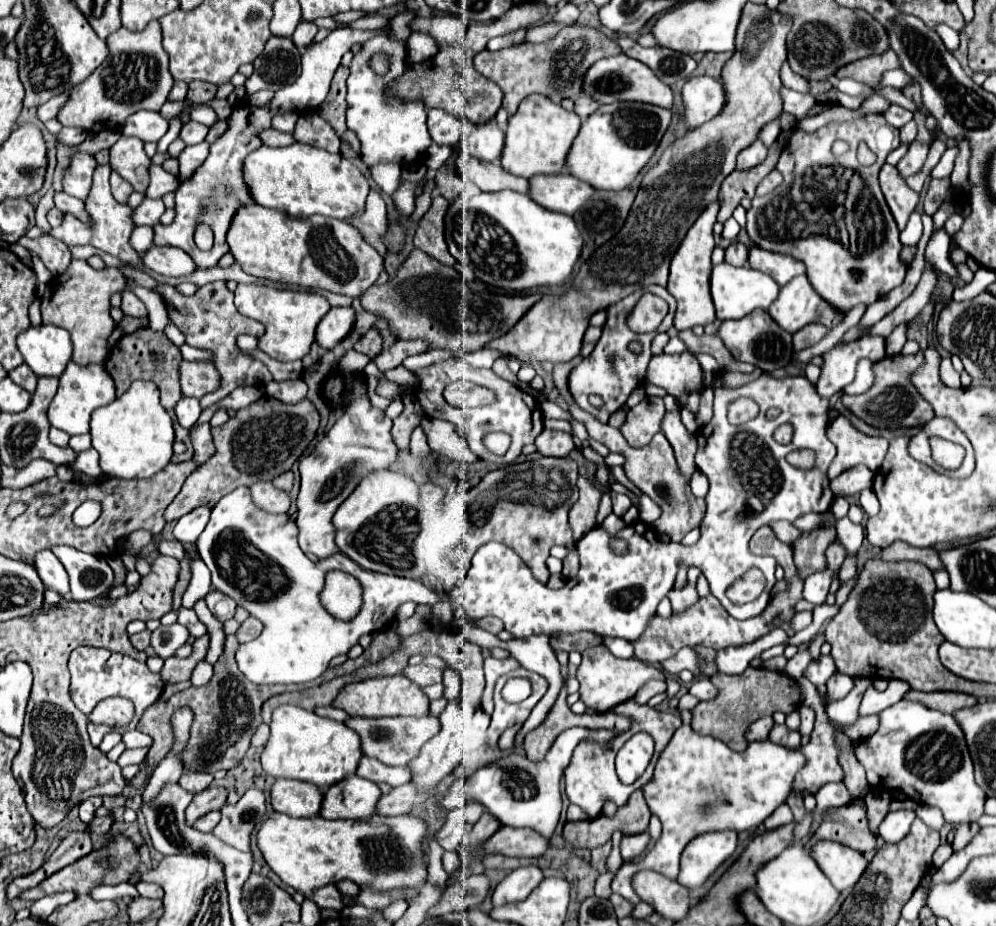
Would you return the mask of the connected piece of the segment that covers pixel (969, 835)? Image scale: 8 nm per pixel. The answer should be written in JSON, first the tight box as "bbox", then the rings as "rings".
{"bbox":[952,822,980,852],"rings":[[[976,822],[960,824],[960,826],[958,826],[958,830],[956,830],[956,836],[954,836],[954,842],[952,842],[954,852],[962,850],[962,848],[964,848],[972,838],[974,838],[974,834],[976,834],[978,830],[980,830],[980,828],[978,828],[978,824],[976,824]]]}

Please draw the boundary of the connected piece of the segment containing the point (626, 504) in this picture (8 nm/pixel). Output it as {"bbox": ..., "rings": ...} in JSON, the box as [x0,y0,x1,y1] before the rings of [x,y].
{"bbox":[612,492,632,516],"rings":[[[612,492],[612,506],[614,506],[614,514],[616,516],[622,516],[630,506],[632,506],[632,500],[626,496],[626,494],[618,494],[618,492]]]}

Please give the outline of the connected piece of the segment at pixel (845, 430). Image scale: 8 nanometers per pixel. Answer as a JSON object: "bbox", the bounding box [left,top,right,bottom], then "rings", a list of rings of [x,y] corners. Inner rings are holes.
{"bbox":[826,414,888,480],"rings":[[[842,414],[828,424],[826,434],[828,434],[828,440],[838,450],[834,462],[830,464],[830,470],[828,470],[830,480],[834,480],[838,474],[842,474],[844,470],[854,468],[858,464],[864,464],[872,472],[876,472],[888,450],[886,438],[862,434]]]}

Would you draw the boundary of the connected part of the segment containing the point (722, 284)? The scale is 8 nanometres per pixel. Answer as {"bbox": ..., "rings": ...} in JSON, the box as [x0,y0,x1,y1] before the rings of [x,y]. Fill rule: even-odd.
{"bbox":[710,262,780,320],"rings":[[[726,262],[712,268],[710,292],[712,292],[718,320],[738,320],[756,308],[768,310],[770,304],[774,302],[774,298],[778,298],[778,290],[780,290],[780,286],[768,274],[764,274],[760,270],[754,270],[748,266],[746,268],[734,268]]]}

